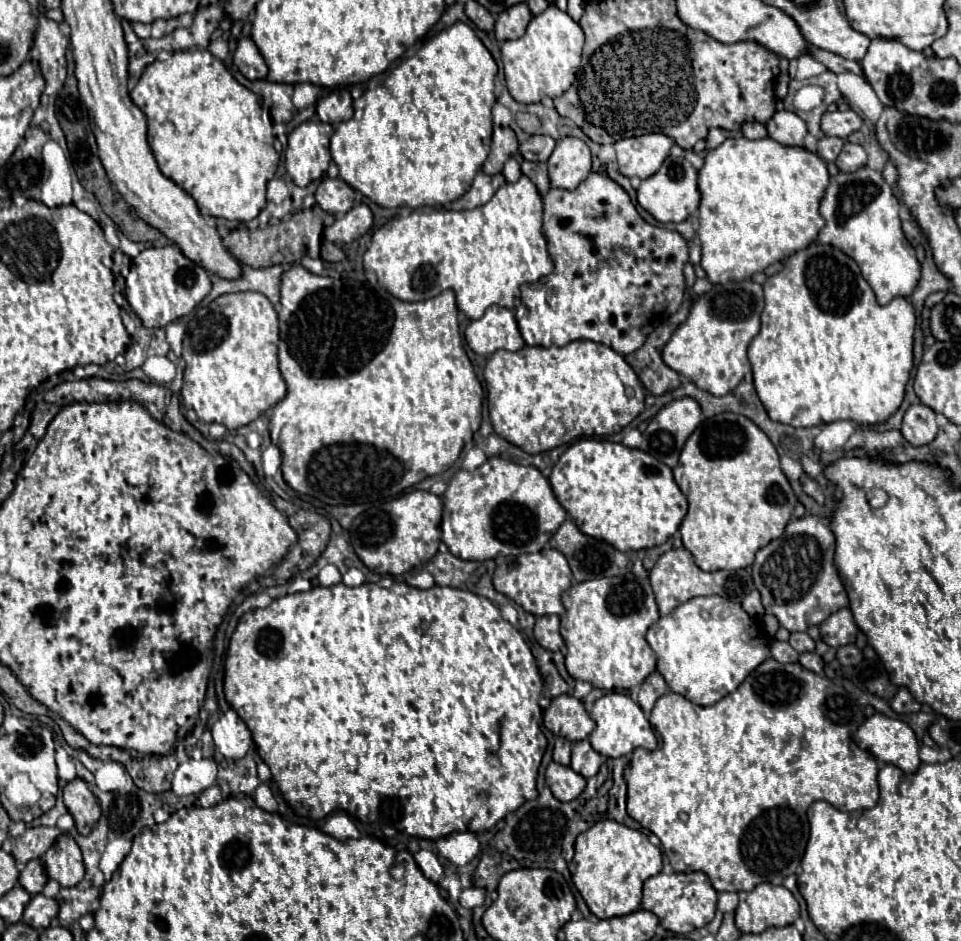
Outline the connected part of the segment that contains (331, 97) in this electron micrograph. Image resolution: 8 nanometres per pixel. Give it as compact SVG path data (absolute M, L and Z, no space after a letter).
M336 88L328 96L318 100L316 110L318 110L318 116L320 116L322 122L338 126L340 122L348 120L354 114L352 96L346 88Z

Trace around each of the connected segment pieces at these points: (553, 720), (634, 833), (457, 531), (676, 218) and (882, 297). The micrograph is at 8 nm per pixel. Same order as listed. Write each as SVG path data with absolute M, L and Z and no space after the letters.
M562 694L552 698L550 708L544 710L544 726L556 736L578 742L590 736L594 730L594 720L588 716L578 698Z
M614 820L596 822L575 841L575 853L569 863L574 886L586 900L590 912L598 918L626 916L640 908L642 884L662 870L662 852L646 834Z
M500 456L488 458L480 468L468 472L460 470L448 484L442 496L443 516L441 541L456 558L462 560L490 560L496 556L518 556L538 552L552 538L554 530L566 520L566 510L558 504L550 482L534 466L522 466Z
M666 158L662 168L654 176L640 182L640 186L636 190L636 200L658 222L678 224L678 222L686 220L690 214L698 212L698 204L700 204L698 174L686 158Z
M868 166L850 174L832 176L820 202L820 214L824 216L826 226L820 230L816 242L830 244L854 258L862 276L870 282L880 306L888 304L896 296L908 298L920 278L920 262L902 232L898 210L900 202L894 198L892 188L884 182L878 170Z

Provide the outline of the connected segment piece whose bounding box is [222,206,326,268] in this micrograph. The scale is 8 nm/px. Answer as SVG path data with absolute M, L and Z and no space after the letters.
M313 207L295 213L286 222L277 225L269 225L265 229L234 228L230 234L222 240L224 248L238 258L240 262L254 266L254 268L267 268L278 264L293 264L300 262L306 254L312 258L319 257L321 235L323 235L324 222L320 216L314 214Z

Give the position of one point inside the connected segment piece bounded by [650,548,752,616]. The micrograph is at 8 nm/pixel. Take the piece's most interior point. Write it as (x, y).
(675, 578)

